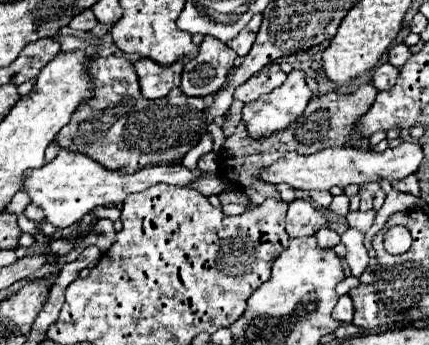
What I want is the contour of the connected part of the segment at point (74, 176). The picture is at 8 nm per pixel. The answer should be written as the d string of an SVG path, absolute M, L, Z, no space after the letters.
M60 150L58 156L44 164L38 170L30 170L26 180L24 180L24 190L32 198L36 206L40 206L46 214L46 220L58 228L68 228L76 222L80 222L94 206L106 206L106 204L122 204L128 194L142 192L158 182L164 184L176 184L176 186L188 186L198 172L192 172L184 168L182 164L178 166L150 166L142 168L140 172L134 174L120 174L104 168L102 164L94 162L90 156L82 152L72 152L72 150Z

